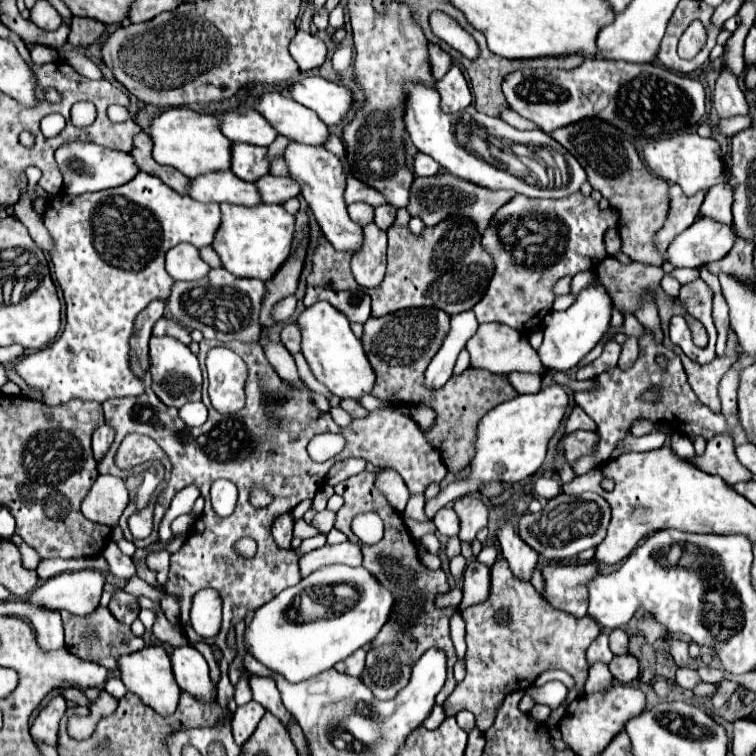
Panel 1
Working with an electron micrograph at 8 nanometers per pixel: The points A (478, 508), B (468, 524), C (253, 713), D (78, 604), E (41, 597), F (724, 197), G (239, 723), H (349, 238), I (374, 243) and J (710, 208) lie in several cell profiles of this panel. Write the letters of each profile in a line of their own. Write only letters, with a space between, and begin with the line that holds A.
A B
C G
D E
F J
H
I

